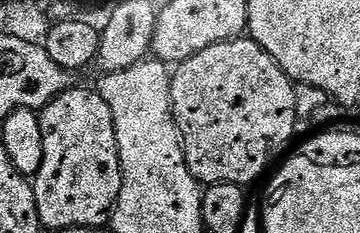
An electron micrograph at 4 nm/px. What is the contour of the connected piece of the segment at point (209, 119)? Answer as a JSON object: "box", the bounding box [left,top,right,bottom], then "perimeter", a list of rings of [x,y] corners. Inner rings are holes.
{"box":[172,39,298,187],"perimeter":[[[251,39],[223,41],[214,47],[206,47],[206,51],[198,51],[198,55],[194,55],[188,61],[180,62],[178,68],[172,74],[172,110],[184,140],[184,154],[186,155],[186,163],[190,167],[190,175],[194,175],[194,179],[204,187],[217,185],[218,183],[248,187],[251,181],[258,180],[264,172],[267,174],[269,172],[268,164],[271,163],[272,156],[296,133],[298,118],[295,109],[295,89],[294,82],[280,70],[278,63],[274,63],[272,56],[257,41]]]}

